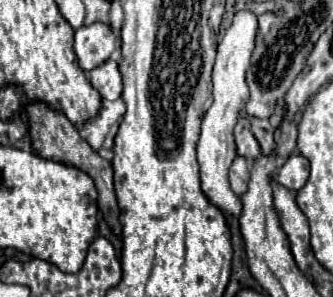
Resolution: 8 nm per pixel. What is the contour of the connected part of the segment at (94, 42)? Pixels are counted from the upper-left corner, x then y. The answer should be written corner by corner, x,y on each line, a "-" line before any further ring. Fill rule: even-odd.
91,24
75,32
75,54
79,66
89,72
109,60
115,48
115,34
105,24

